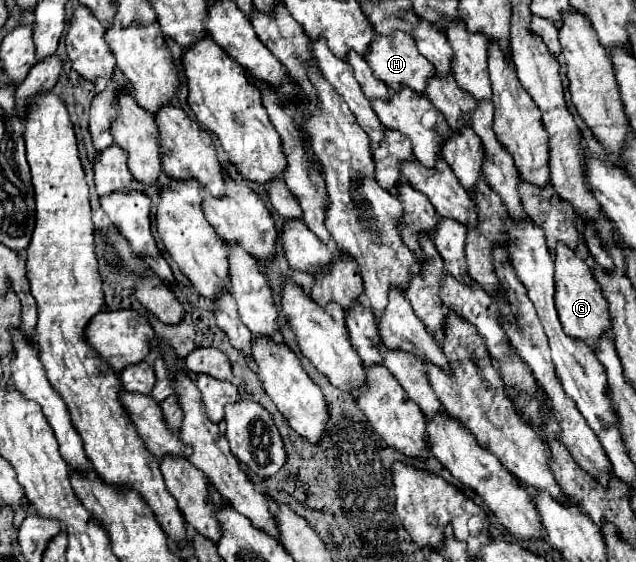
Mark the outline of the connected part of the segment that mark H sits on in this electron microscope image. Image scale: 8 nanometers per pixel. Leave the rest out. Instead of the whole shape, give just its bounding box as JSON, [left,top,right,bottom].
[367,35,435,95]

